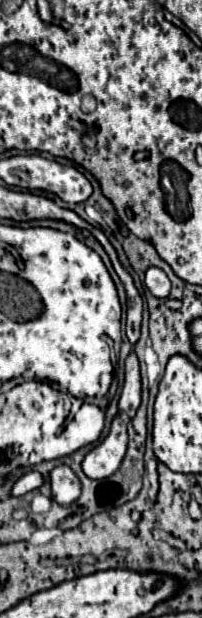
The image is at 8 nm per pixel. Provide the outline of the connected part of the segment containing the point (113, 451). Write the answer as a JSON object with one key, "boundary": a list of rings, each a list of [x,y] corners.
{"boundary":[[[115,418],[107,438],[93,448],[83,460],[83,472],[93,480],[109,478],[119,466],[127,452],[127,424]]]}

